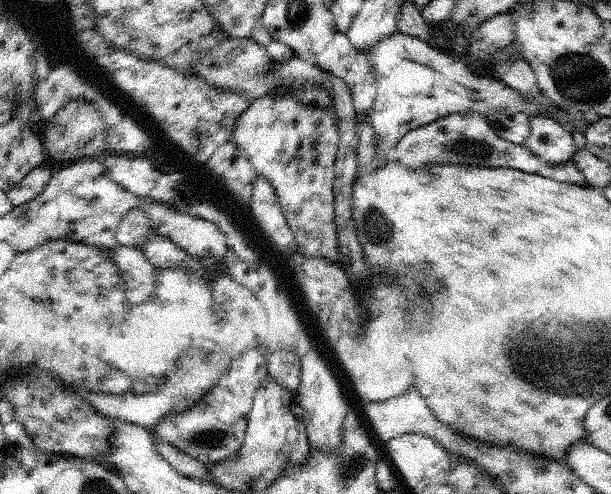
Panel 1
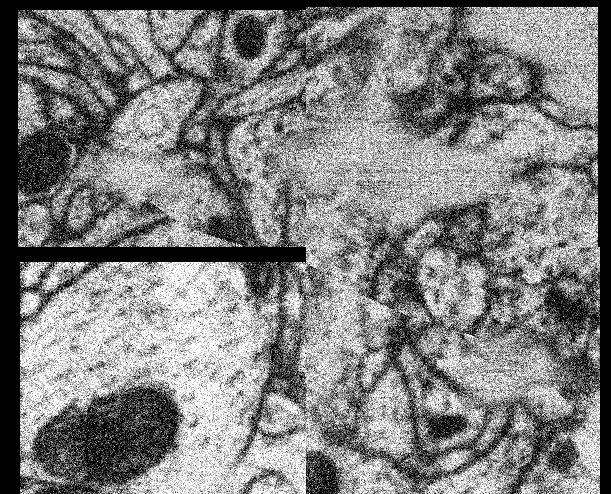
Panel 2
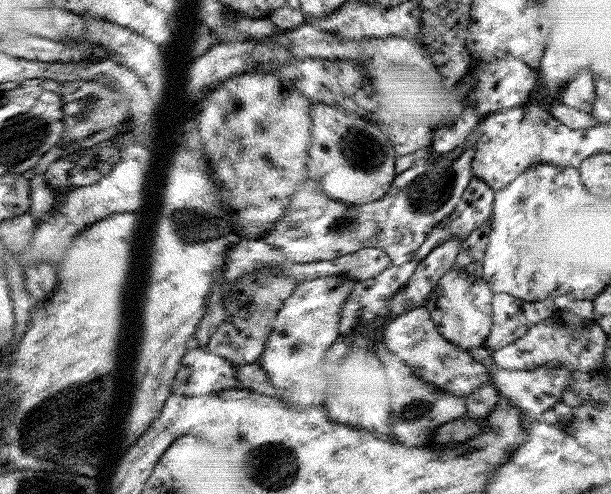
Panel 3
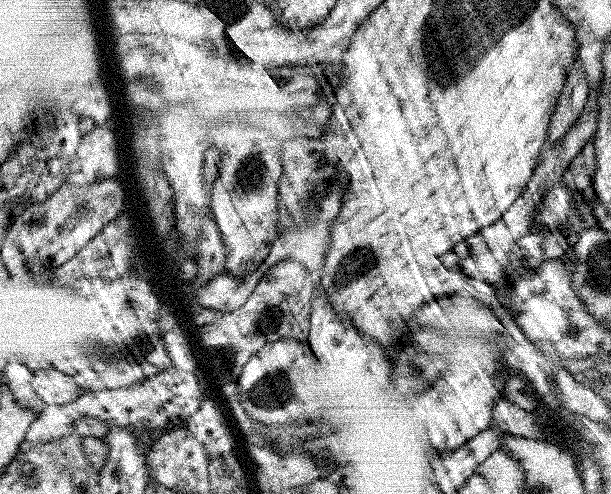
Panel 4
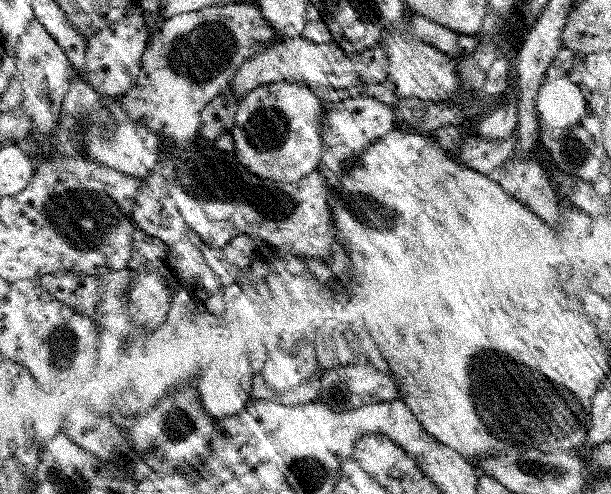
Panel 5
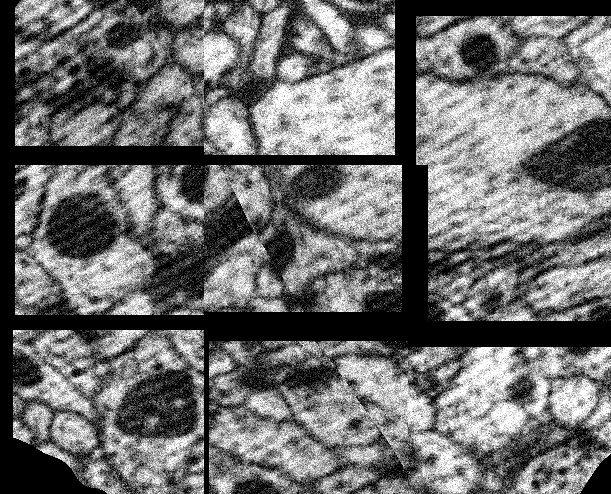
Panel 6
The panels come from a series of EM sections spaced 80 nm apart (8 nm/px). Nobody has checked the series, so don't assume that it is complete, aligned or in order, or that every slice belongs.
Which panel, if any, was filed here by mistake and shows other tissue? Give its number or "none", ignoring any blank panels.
none

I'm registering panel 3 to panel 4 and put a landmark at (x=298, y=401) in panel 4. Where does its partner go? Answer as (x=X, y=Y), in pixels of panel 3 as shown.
(x=328, y=123)

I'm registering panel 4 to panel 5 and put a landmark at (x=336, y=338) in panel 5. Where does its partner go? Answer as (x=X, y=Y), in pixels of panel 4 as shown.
(x=313, y=161)

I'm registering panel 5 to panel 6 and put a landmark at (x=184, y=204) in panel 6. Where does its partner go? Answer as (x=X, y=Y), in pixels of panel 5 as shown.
(x=245, y=124)

